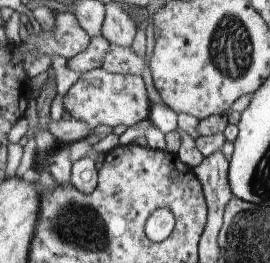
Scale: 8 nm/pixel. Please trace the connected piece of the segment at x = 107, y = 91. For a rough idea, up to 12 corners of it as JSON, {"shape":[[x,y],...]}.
{"shape":[[84,73],[65,95],[72,118],[97,126],[149,119],[141,75]]}

